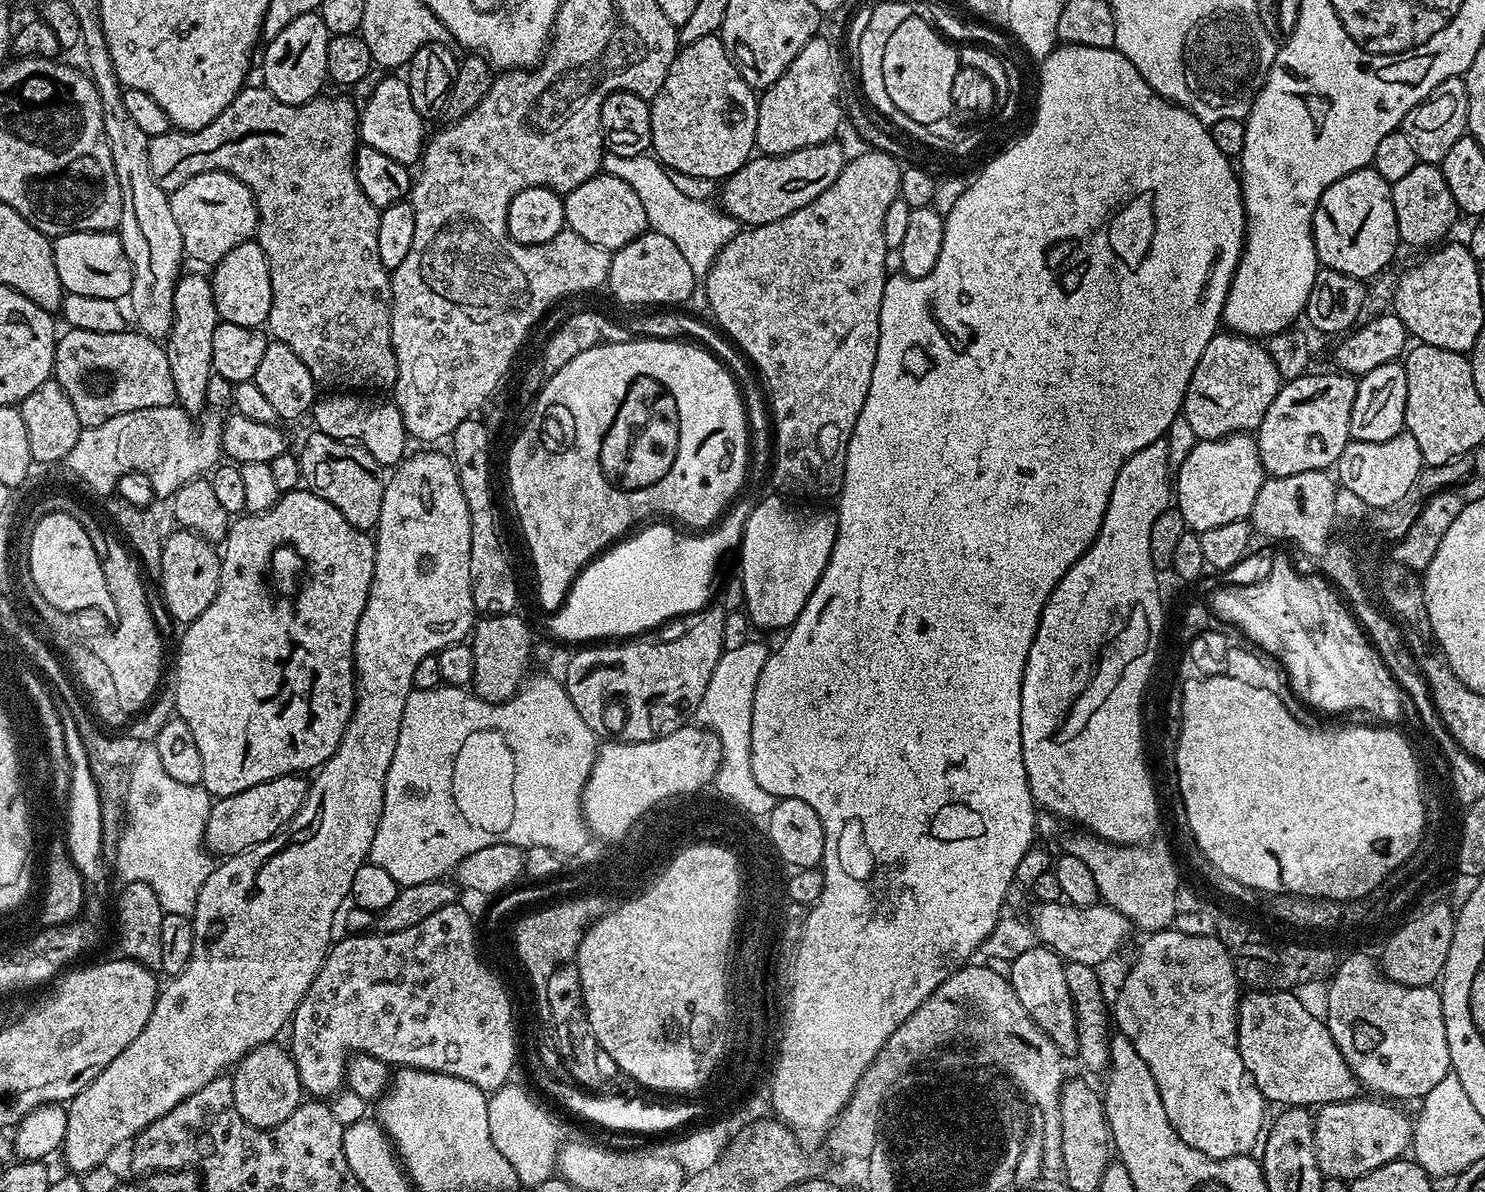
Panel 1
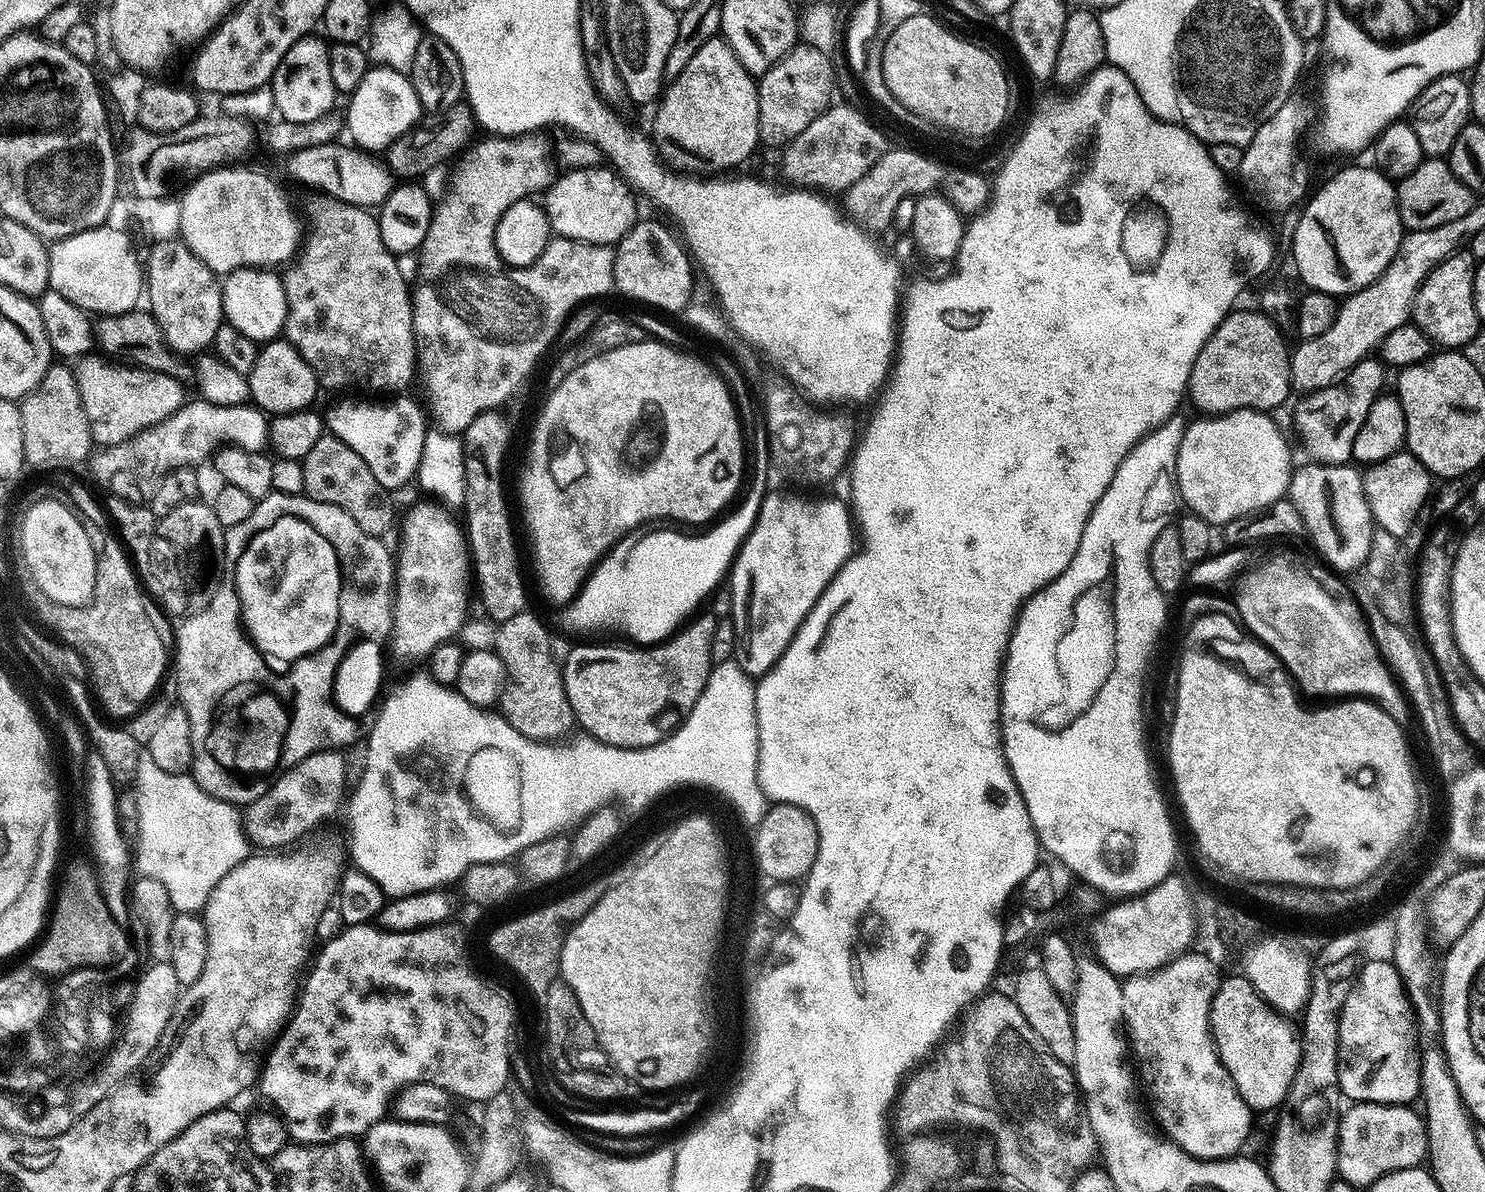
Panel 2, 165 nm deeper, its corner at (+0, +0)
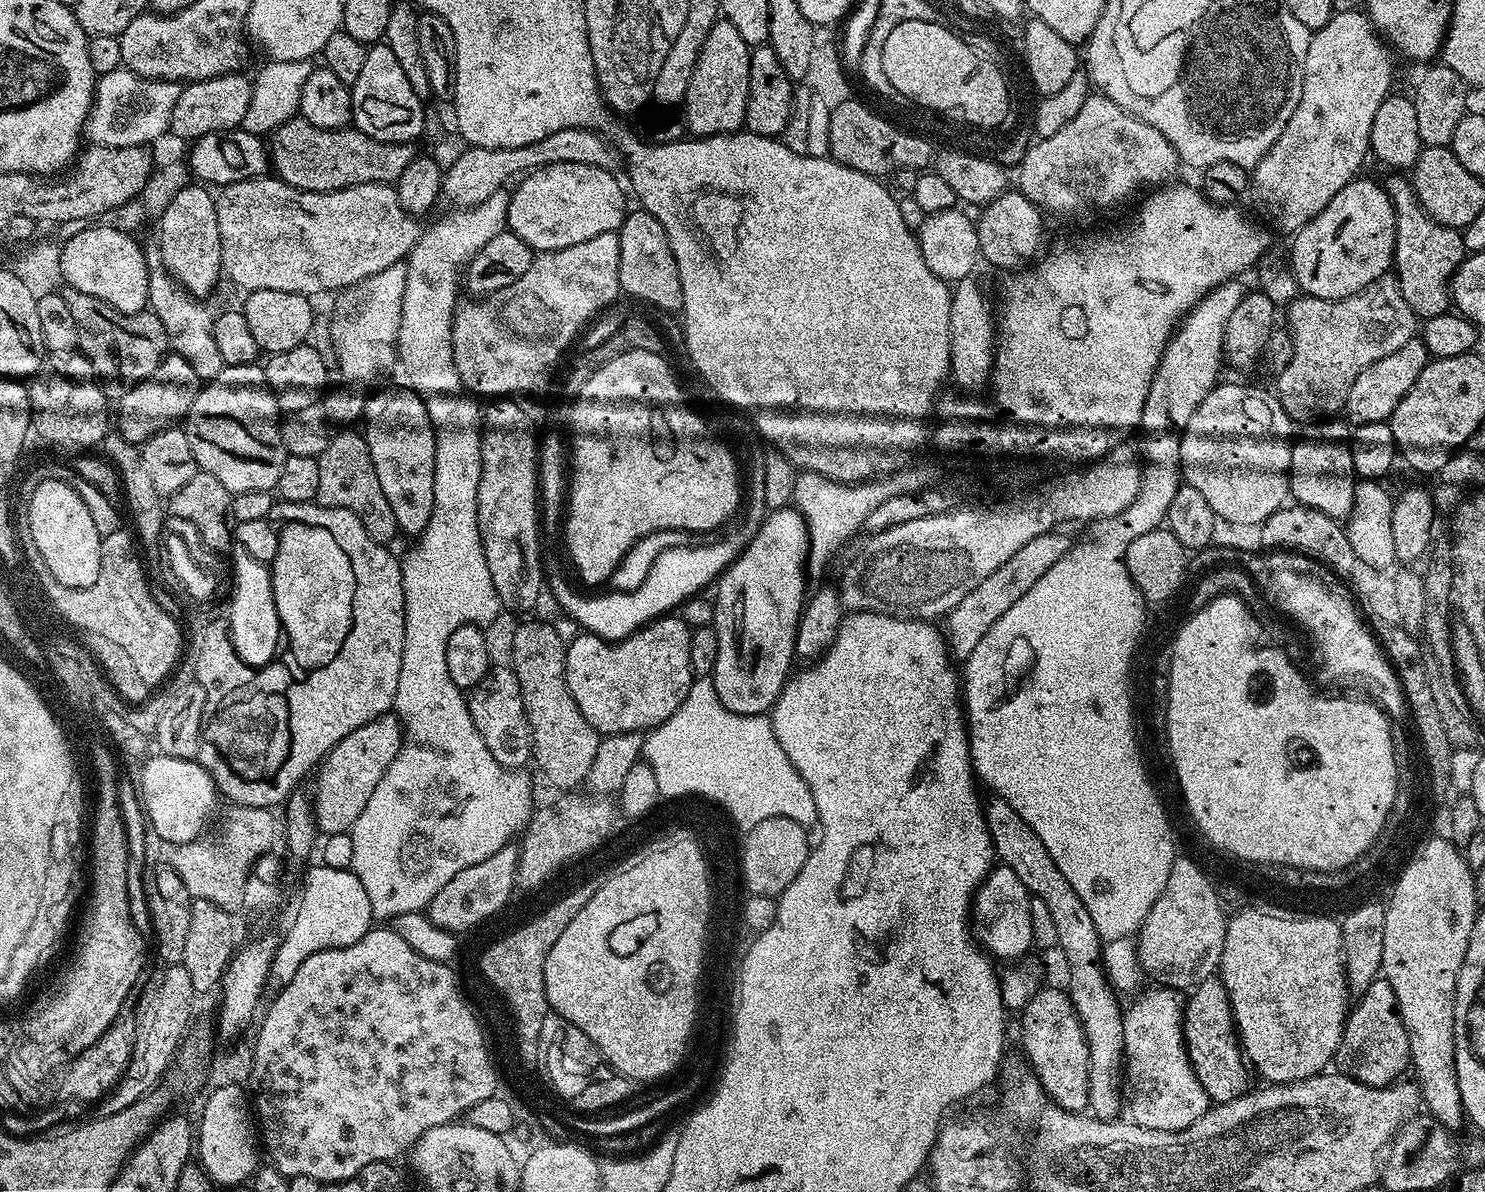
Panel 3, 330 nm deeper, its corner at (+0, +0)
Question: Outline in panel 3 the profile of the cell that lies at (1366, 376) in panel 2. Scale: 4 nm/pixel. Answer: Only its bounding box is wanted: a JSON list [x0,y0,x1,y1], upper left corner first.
[1346,338,1429,425]

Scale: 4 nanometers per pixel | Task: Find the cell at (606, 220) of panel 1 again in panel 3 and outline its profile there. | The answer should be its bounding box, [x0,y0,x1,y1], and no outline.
[507,162,626,254]

